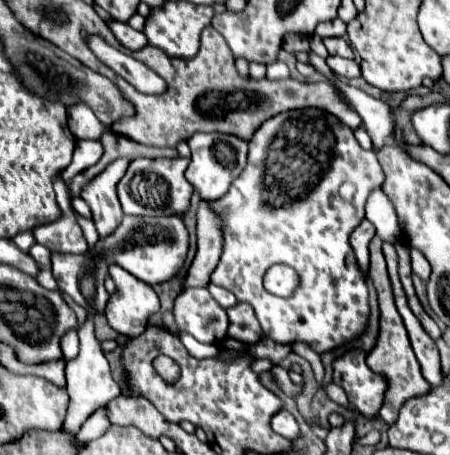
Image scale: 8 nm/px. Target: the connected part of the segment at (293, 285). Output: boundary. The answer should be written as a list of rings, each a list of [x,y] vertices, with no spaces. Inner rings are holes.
[[[276,264],[266,272],[263,284],[269,293],[280,295],[280,297],[288,297],[288,295],[294,295],[294,291],[299,285],[299,277],[291,267]]]

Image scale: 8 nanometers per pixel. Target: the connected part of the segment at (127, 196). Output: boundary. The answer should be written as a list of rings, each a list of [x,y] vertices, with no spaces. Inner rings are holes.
[[[134,159],[118,183],[118,197],[126,215],[176,215],[186,213],[192,183],[184,177],[190,159]]]

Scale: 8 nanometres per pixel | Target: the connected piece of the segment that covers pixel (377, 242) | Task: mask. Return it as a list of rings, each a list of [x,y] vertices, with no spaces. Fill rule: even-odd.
[[[378,235],[372,237],[370,241],[370,269],[368,269],[368,275],[372,277],[374,281],[374,287],[378,291],[378,305],[380,305],[380,331],[378,331],[378,339],[376,339],[376,345],[374,349],[368,353],[368,367],[372,371],[382,371],[386,373],[386,377],[390,379],[390,391],[386,391],[386,403],[382,405],[382,411],[380,411],[380,417],[386,421],[386,423],[396,423],[398,419],[398,411],[400,407],[412,399],[412,397],[420,397],[420,395],[426,395],[430,393],[430,383],[422,377],[420,365],[414,351],[410,344],[408,333],[404,323],[402,323],[402,317],[398,315],[396,311],[396,305],[394,305],[394,295],[392,295],[392,287],[390,287],[390,279],[388,279],[388,273],[386,273],[386,261],[384,261],[384,255],[382,255],[382,239]]]

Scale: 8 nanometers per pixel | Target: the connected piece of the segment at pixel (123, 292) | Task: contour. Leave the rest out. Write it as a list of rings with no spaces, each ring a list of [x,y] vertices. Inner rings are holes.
[[[112,263],[108,267],[108,273],[110,277],[114,279],[116,283],[116,291],[114,295],[110,295],[108,299],[108,307],[106,307],[106,315],[108,315],[108,323],[122,335],[128,335],[128,337],[138,337],[146,325],[148,325],[148,319],[152,313],[156,313],[160,309],[160,299],[154,291],[152,285],[136,279],[132,273],[128,273],[126,269],[122,269],[120,265]]]

